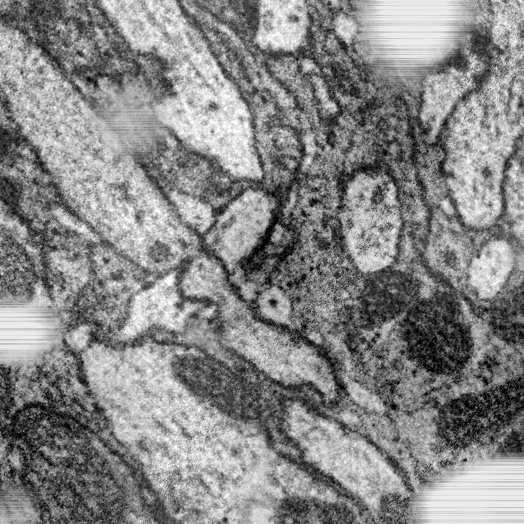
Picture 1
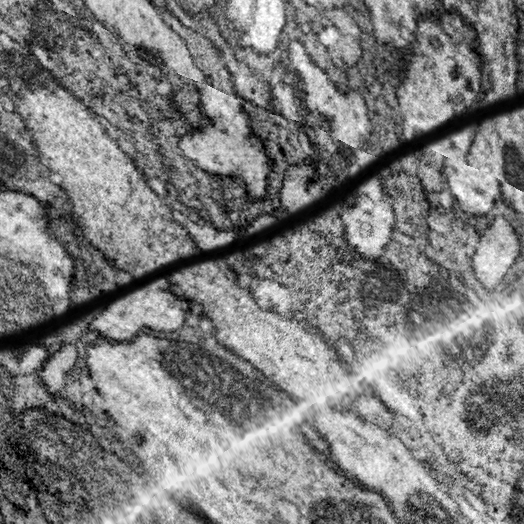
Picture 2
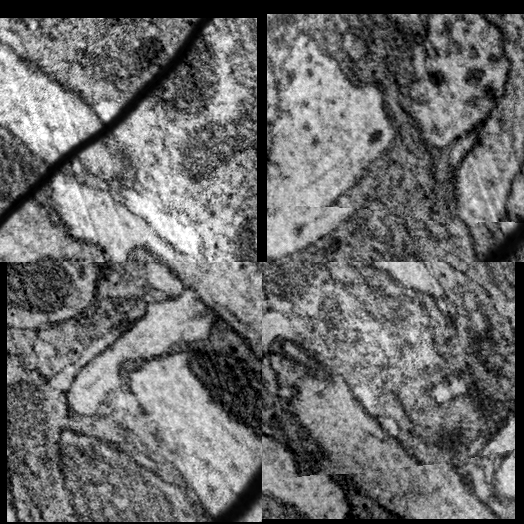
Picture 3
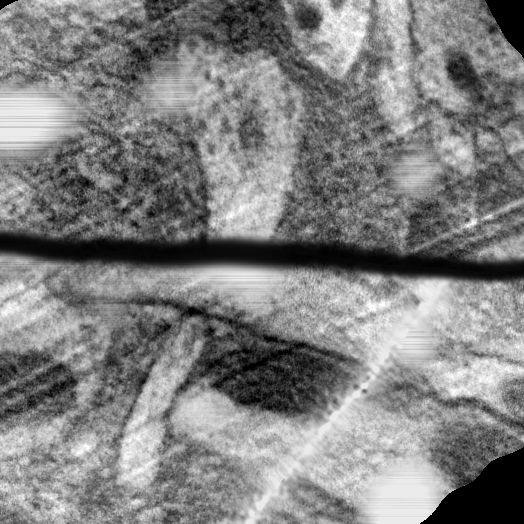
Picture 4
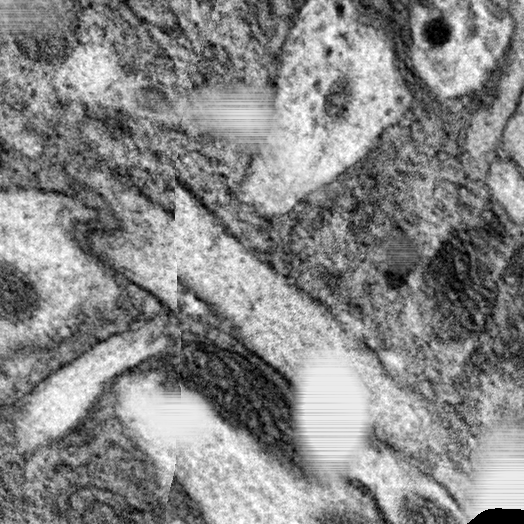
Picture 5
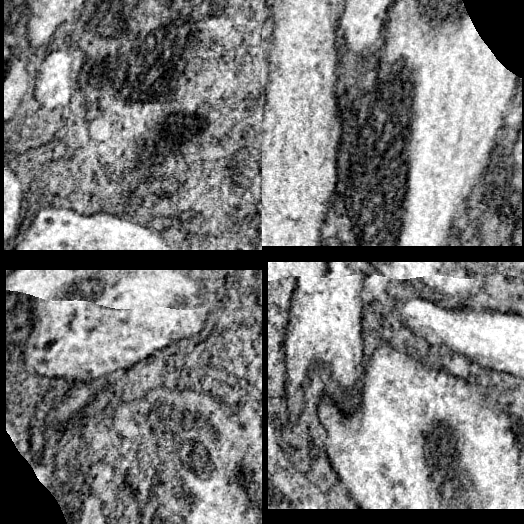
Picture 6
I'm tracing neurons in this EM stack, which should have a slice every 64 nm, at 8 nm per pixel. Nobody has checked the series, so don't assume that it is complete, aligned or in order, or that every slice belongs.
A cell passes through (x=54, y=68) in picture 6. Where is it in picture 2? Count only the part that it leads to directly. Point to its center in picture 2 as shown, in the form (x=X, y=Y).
(x=500, y=248)

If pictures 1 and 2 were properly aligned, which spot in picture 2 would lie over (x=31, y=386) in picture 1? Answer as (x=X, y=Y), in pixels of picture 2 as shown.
(x=26, y=375)

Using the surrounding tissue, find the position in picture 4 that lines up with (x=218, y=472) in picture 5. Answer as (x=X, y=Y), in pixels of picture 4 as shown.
(x=331, y=449)

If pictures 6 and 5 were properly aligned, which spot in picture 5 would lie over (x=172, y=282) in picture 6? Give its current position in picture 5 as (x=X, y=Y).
(x=296, y=175)

